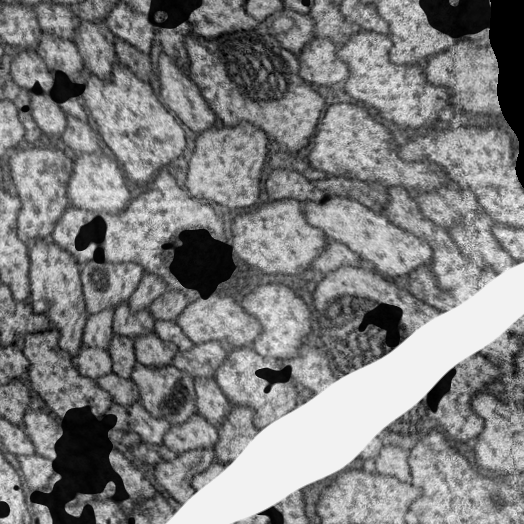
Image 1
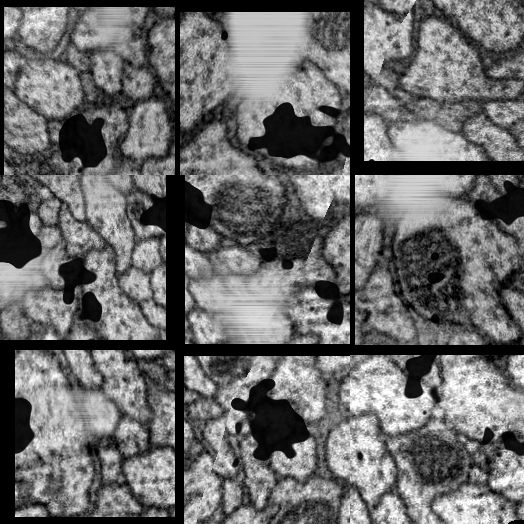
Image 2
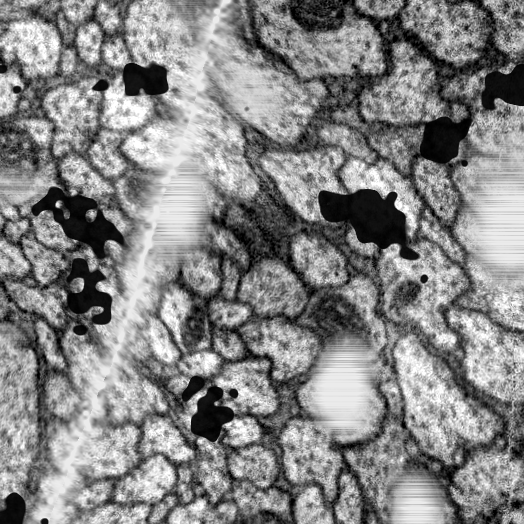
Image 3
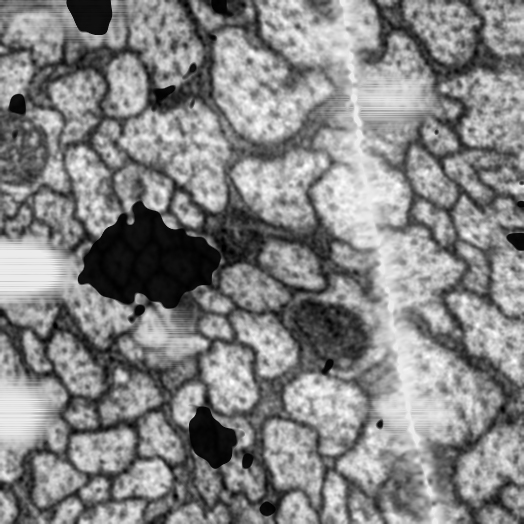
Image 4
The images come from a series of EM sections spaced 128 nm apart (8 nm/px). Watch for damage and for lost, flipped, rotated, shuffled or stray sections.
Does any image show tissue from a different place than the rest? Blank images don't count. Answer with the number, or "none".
none

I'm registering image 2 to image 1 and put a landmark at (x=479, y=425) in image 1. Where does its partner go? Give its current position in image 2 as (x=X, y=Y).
(x=523, y=338)

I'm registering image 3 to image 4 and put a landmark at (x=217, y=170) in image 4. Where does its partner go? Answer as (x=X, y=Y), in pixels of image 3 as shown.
(x=230, y=145)

